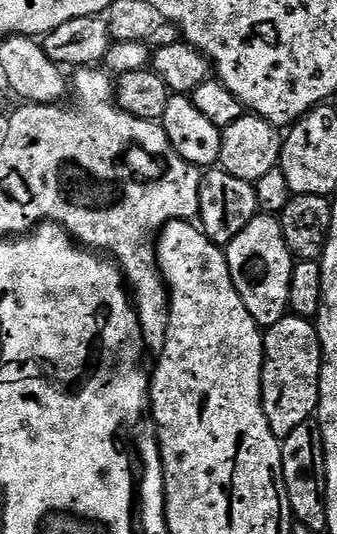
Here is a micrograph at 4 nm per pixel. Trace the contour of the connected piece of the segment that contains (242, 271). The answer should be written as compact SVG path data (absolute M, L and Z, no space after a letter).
M267 214L255 216L246 230L242 230L238 238L228 243L226 255L232 281L240 296L248 296L248 300L252 300L252 292L260 292L260 288L280 288L280 292L284 292L284 288L290 288L294 257L286 246L277 217Z

